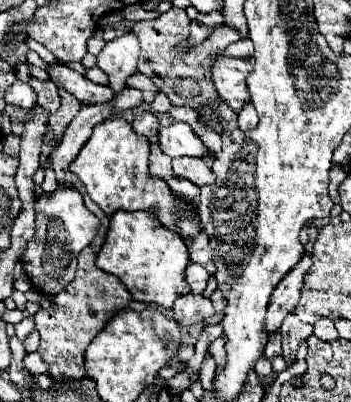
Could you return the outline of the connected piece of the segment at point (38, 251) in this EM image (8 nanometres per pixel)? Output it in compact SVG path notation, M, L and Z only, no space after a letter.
M61 185L53 195L39 195L35 207L37 207L37 229L35 237L27 243L21 263L35 291L53 297L59 295L75 279L77 255L83 247L91 243L93 235L97 233L97 217L93 217L93 213L85 207L79 191Z

